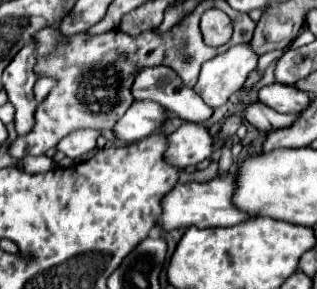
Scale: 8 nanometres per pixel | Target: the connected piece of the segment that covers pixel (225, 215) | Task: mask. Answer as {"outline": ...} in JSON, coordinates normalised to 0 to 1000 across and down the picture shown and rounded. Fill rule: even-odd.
{"outline":[[[713,602],[713,609],[681,609],[656,630],[587,630],[587,637],[555,637],[543,664],[530,664],[530,678],[517,678],[511,692],[511,754],[505,754],[505,782],[517,796],[543,796],[543,789],[593,789],[593,782],[625,782],[625,789],[688,789],[688,782],[744,782],[757,768],[795,761],[808,754],[801,740],[763,734],[751,713],[738,713],[732,685],[738,685],[738,657],[744,657],[744,602]]]}

